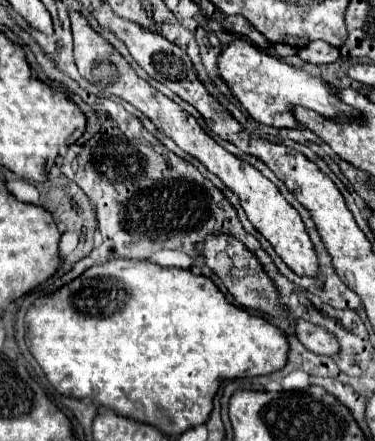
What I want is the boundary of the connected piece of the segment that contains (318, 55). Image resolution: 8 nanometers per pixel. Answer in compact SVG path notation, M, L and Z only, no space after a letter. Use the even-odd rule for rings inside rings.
M310 41L306 47L298 49L298 57L302 61L316 63L316 65L334 63L338 59L338 49L332 47L330 43L324 43L324 41Z

